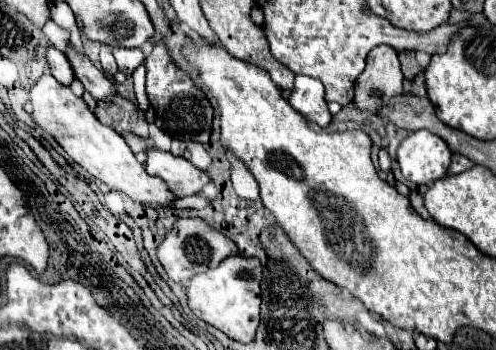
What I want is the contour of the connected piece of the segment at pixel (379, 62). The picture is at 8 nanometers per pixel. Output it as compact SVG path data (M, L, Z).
M379 45L367 55L367 67L355 81L353 103L363 113L377 113L389 99L403 95L403 73L397 51Z

